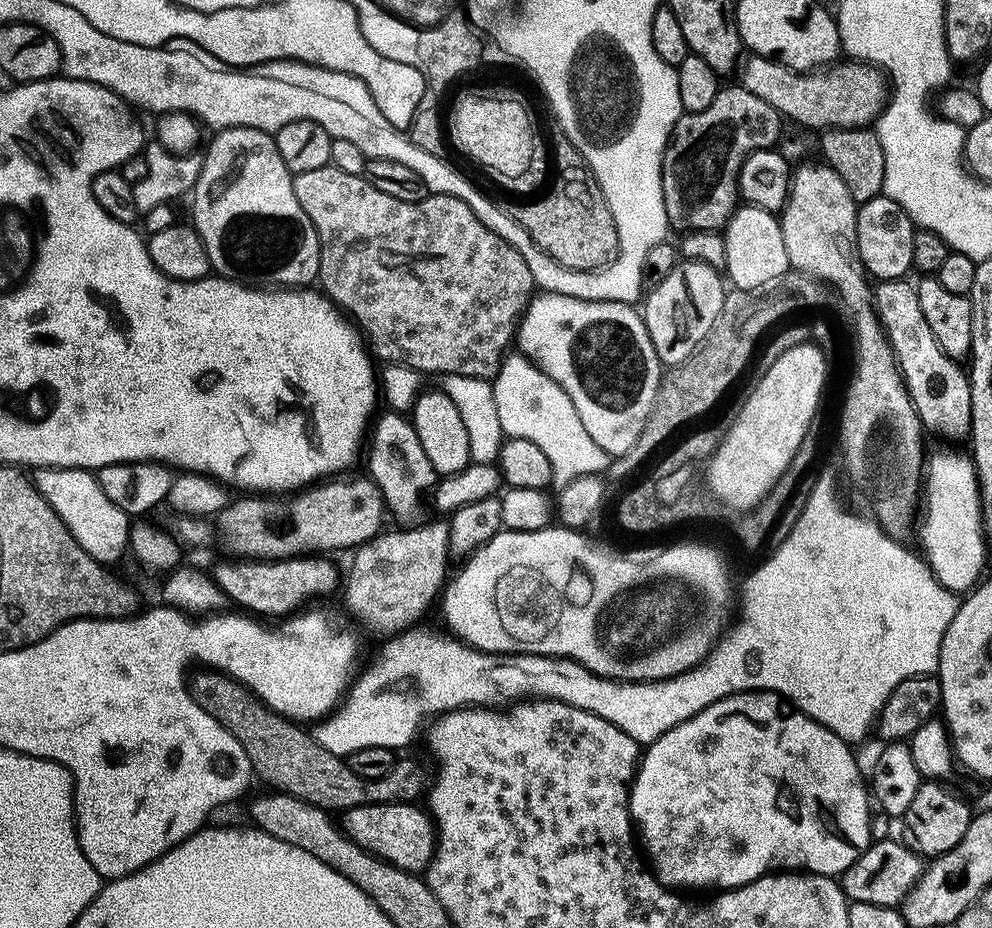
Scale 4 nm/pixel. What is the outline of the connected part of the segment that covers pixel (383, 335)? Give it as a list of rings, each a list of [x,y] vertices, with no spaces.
[[[333,166],[295,177],[294,194],[298,194],[298,202],[302,202],[302,210],[306,210],[310,222],[314,222],[314,230],[318,230],[322,258],[319,287],[337,308],[351,317],[362,333],[371,355],[377,361],[384,360],[385,365],[406,367],[428,378],[429,376],[438,376],[438,378],[469,376],[472,379],[491,381],[500,373],[500,366],[509,351],[507,348],[511,344],[513,347],[520,322],[524,319],[524,313],[528,311],[528,305],[532,303],[538,289],[530,266],[526,266],[526,258],[522,258],[522,254],[518,254],[518,250],[510,246],[510,242],[506,242],[501,236],[494,234],[494,230],[486,227],[478,218],[478,214],[474,214],[474,210],[466,206],[466,202],[453,196],[435,194],[429,194],[424,201],[420,202],[402,202],[376,190],[364,176],[346,174],[345,171]]]

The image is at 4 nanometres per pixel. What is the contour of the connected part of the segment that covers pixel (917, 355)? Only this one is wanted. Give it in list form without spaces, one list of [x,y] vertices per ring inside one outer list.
[[[881,281],[875,287],[874,307],[877,316],[891,342],[905,388],[925,427],[929,431],[940,432],[946,438],[951,434],[956,438],[962,435],[965,437],[971,433],[973,414],[976,411],[976,406],[972,404],[974,389],[971,379],[967,371],[963,371],[963,367],[950,359],[938,346],[937,338],[919,305],[916,287],[909,282]]]

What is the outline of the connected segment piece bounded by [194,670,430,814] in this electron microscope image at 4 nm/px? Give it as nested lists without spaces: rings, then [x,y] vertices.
[[[215,670],[201,671],[201,676],[194,680],[194,695],[196,701],[225,728],[230,730],[242,742],[246,754],[250,758],[255,775],[260,776],[269,784],[268,788],[277,793],[296,796],[308,804],[319,805],[332,814],[343,814],[361,808],[362,806],[386,806],[387,804],[416,804],[425,799],[430,788],[430,768],[420,760],[397,759],[394,770],[386,774],[386,778],[358,778],[354,770],[341,757],[330,754],[330,750],[323,748],[311,731],[305,730],[299,723],[277,715],[271,708],[264,705],[263,699],[251,696],[245,685],[239,680],[232,680],[229,676]]]

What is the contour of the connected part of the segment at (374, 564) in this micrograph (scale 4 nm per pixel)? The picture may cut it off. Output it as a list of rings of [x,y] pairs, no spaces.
[[[434,522],[415,528],[404,528],[402,532],[392,532],[367,541],[355,551],[349,578],[346,578],[346,604],[363,628],[372,634],[392,638],[415,627],[432,604],[439,599],[448,580],[448,556],[451,557],[451,525]]]

